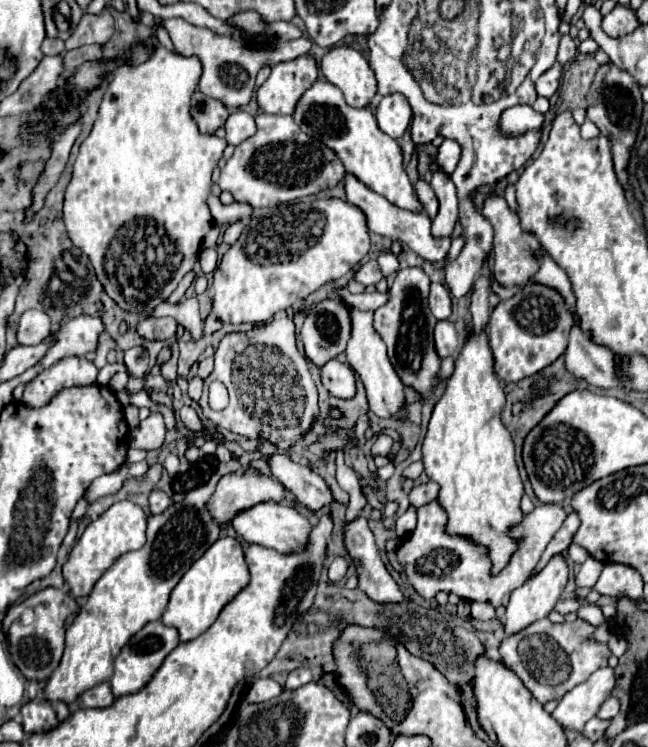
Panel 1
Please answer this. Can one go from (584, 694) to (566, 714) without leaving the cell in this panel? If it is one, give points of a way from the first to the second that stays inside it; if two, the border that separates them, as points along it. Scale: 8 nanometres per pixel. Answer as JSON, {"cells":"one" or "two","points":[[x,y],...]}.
{"cells":"one","points":[[581,709]]}

